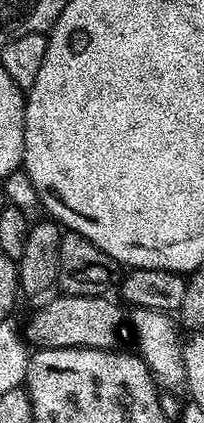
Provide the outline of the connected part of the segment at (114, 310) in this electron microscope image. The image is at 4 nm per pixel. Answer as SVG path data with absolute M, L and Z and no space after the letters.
M56 294L49 304L44 304L40 308L40 313L36 316L36 321L32 324L32 329L26 332L27 339L31 341L37 349L42 348L110 348L117 347L116 339L120 336L120 323L125 323L126 316L120 313L121 305L108 300L107 295L103 296L65 296Z

